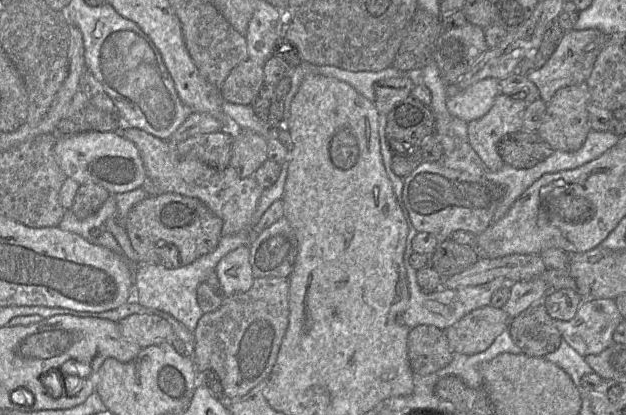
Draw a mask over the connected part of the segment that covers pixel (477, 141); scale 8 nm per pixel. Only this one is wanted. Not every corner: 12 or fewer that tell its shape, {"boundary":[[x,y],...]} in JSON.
{"boundary":[[499,93],[468,122],[470,145],[488,171],[504,161],[500,139],[523,129],[527,103]]}

